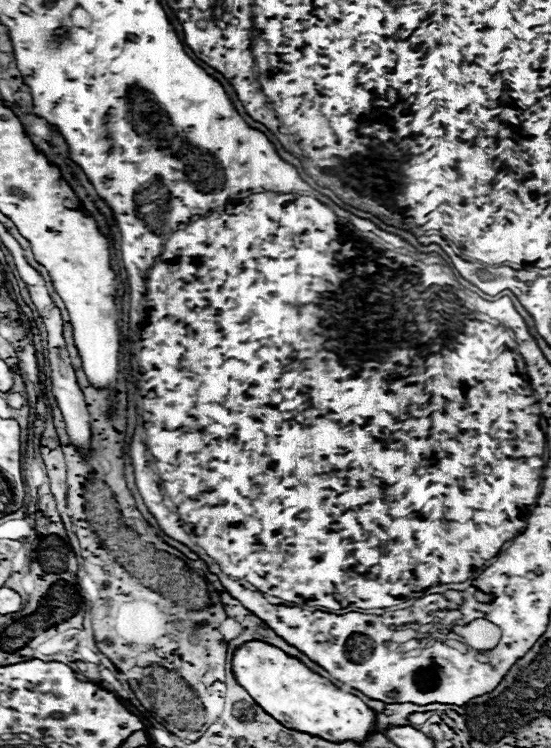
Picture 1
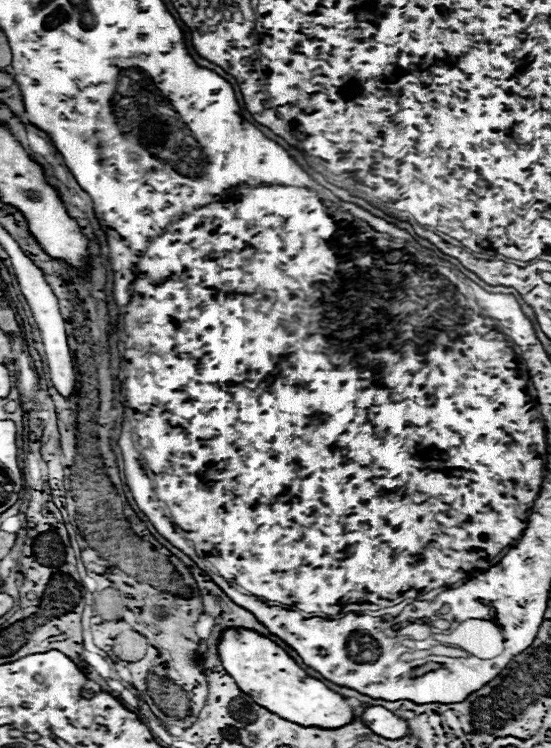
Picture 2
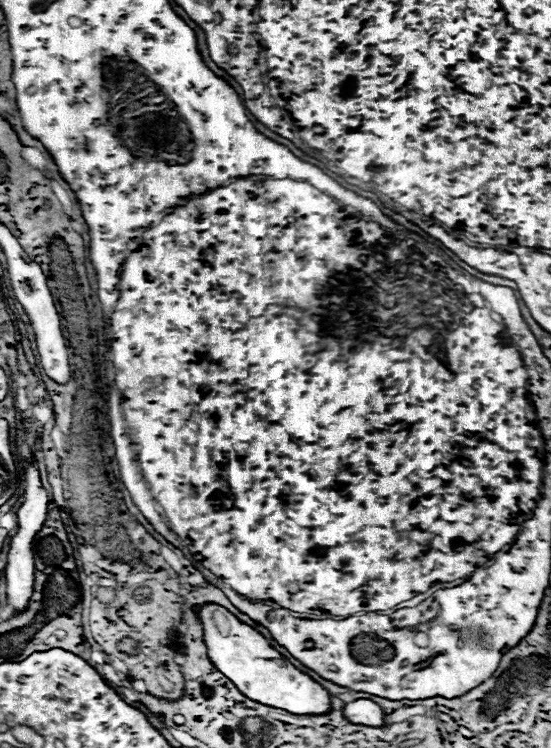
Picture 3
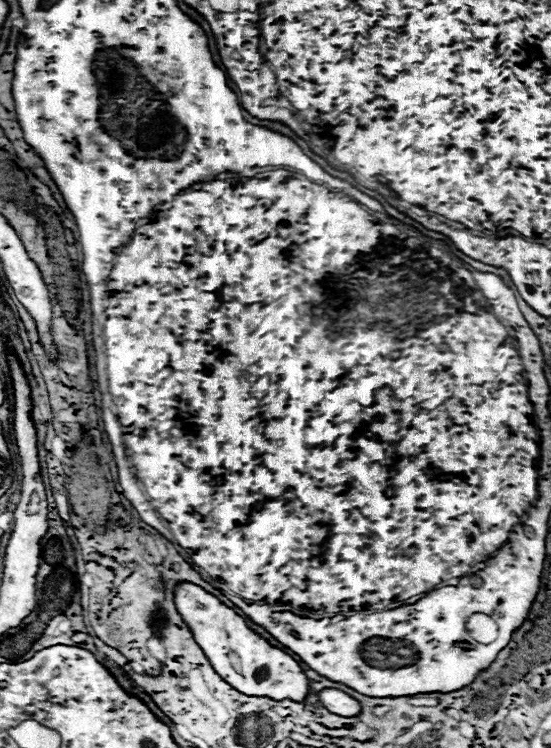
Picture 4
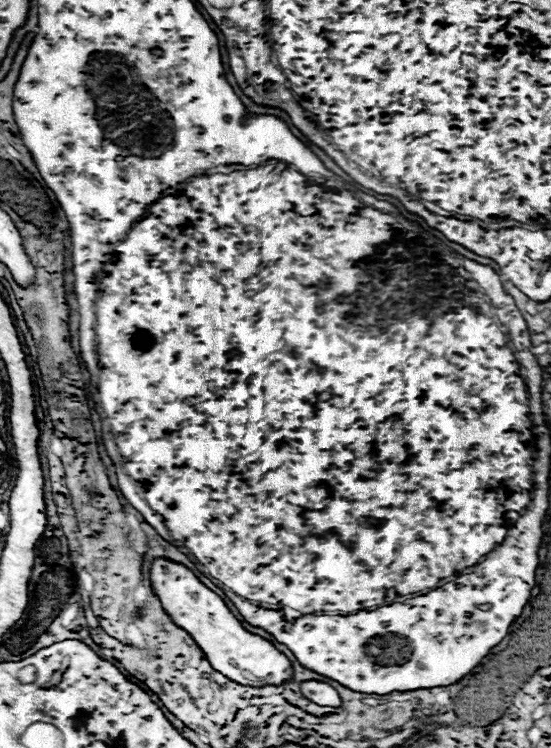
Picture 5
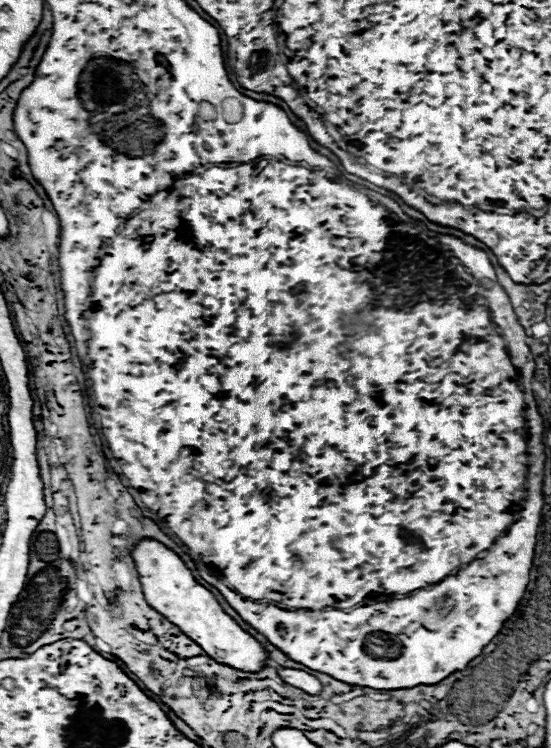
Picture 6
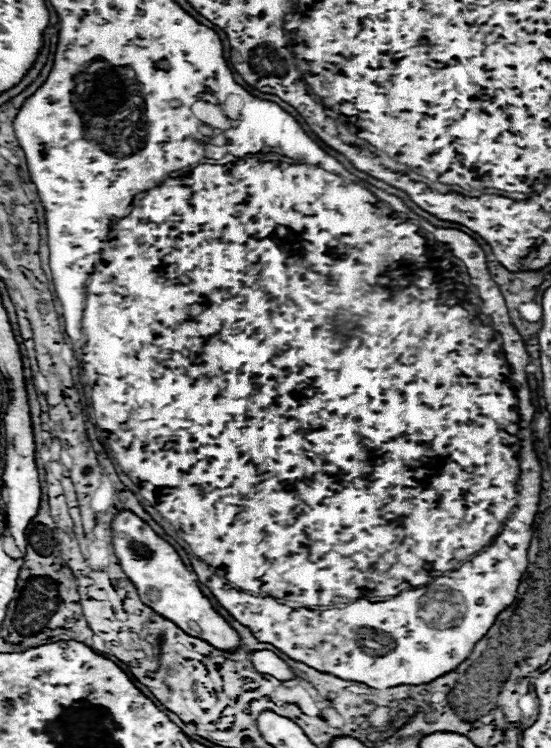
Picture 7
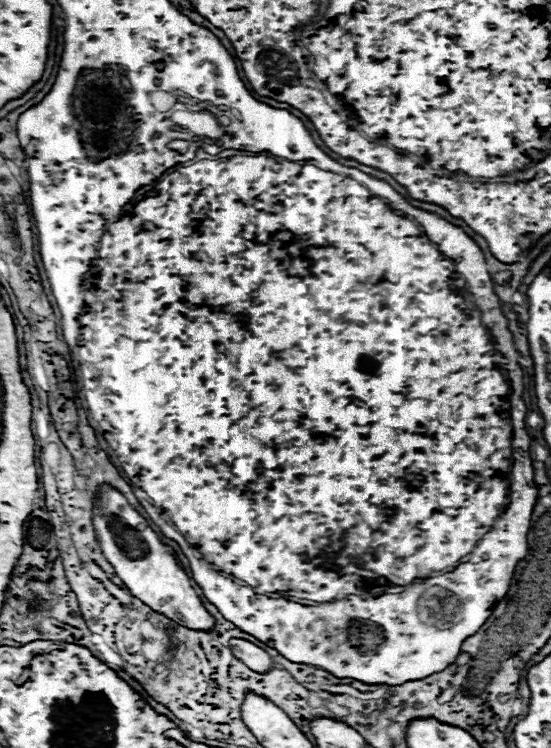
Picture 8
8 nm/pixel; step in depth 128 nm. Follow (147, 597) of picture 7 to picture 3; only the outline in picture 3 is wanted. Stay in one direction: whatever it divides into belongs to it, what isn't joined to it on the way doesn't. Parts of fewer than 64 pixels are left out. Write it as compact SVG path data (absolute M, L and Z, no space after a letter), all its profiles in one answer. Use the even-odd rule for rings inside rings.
M208 604L200 610L200 620L204 624L204 642L208 646L208 656L212 664L234 682L234 686L250 700L286 710L290 714L322 716L332 712L332 696L314 678L294 668L268 640L256 632L252 626L240 622L226 608Z

